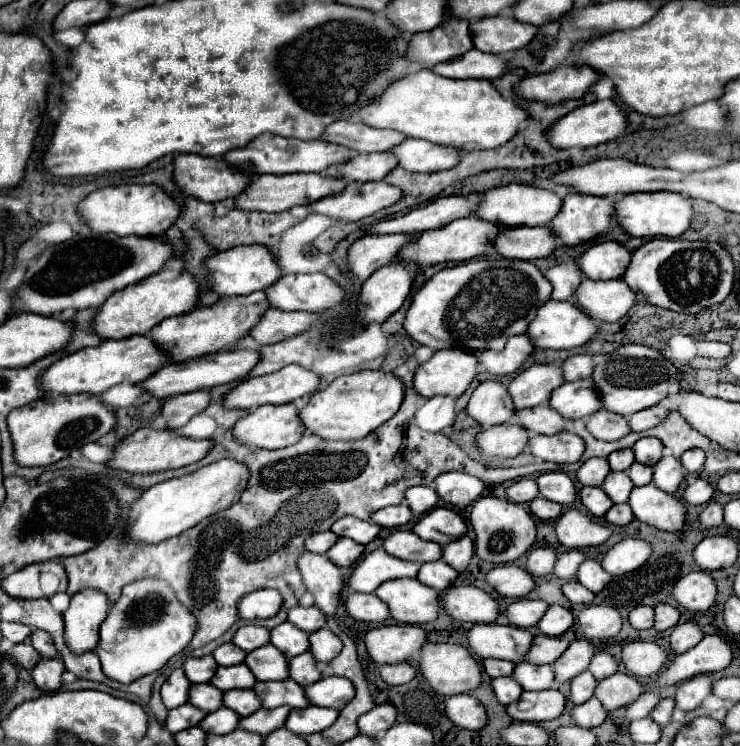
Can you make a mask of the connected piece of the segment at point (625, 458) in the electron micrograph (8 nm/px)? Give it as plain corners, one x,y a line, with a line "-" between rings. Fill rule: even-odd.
621,449
621,451
615,451
607,457
609,465
611,465
611,471
627,471
631,467
631,463
635,461
633,457
633,451
631,449

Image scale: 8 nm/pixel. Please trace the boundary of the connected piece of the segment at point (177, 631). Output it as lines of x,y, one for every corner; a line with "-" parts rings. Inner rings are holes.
141,579
123,589
119,603
111,605
101,625
97,655
103,673
119,683
131,683
143,675
159,671
173,655
183,651
195,633
195,617
177,599
171,587
161,579

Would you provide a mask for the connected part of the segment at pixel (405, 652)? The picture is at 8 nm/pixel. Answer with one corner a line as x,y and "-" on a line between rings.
383,625
367,631
363,641
369,657
379,665
387,665
407,661
427,641
427,635
415,625

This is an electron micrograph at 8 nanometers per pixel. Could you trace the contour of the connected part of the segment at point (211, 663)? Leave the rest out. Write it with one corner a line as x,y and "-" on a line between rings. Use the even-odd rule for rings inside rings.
213,655
205,657
191,657
183,663
183,671
191,683
209,683
211,675
215,675
217,663

